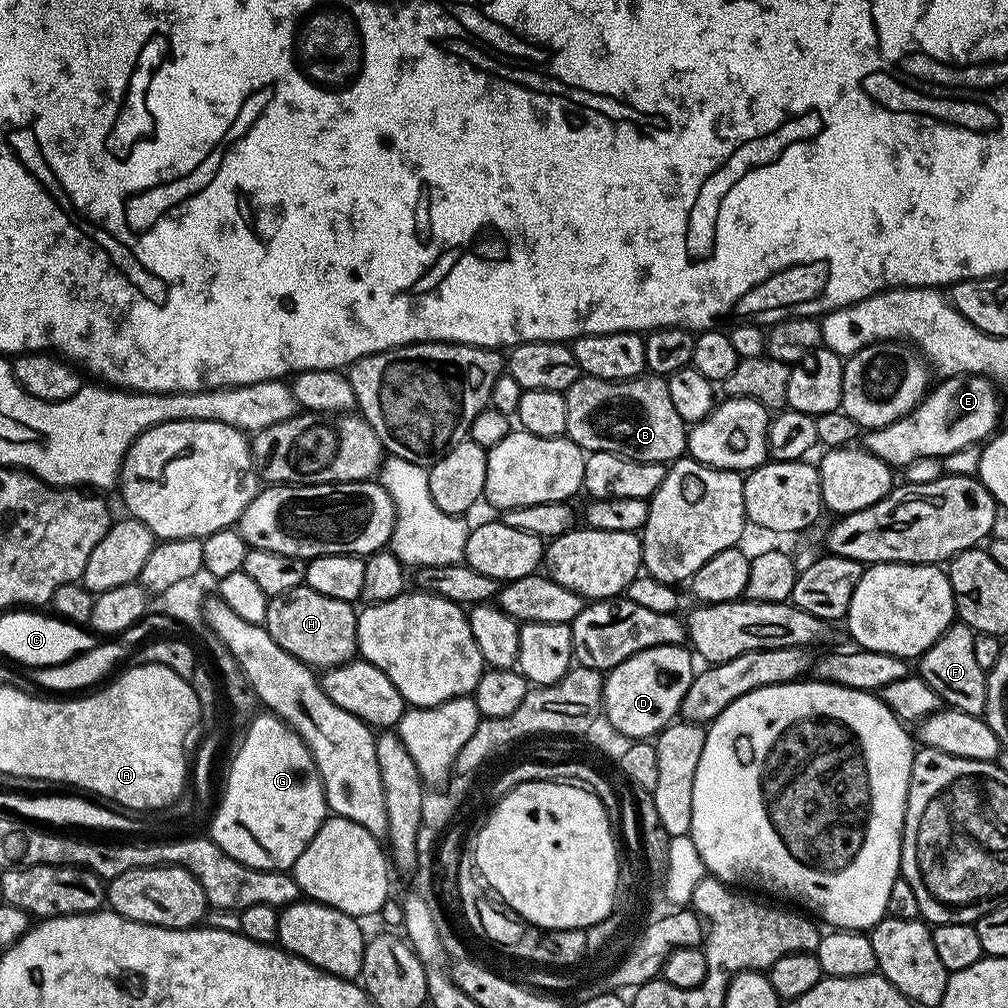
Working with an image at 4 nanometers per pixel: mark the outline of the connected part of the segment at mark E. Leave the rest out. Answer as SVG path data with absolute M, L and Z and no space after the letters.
M945 376L939 382L910 414L881 428L867 429L862 436L863 448L882 458L889 468L899 470L919 460L939 461L958 450L983 445L997 431L1000 420L997 385L987 376Z

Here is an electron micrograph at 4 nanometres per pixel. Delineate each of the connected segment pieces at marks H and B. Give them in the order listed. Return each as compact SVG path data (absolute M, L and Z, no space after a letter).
M301 586L269 599L264 624L270 638L274 638L286 654L294 654L294 658L313 670L327 670L346 664L357 655L357 615L357 609L349 601L326 598L326 594L318 594L318 590Z
M581 374L578 382L574 382L574 386L570 386L564 393L566 398L566 436L567 439L573 440L579 448L583 448L585 453L589 452L609 452L610 454L618 454L625 456L628 460L637 460L638 462L658 462L665 466L671 465L673 460L679 460L687 453L688 450L688 428L682 418L678 418L678 410L674 410L674 402L670 399L670 390L665 377L645 374L635 376L633 380L603 380L602 378L594 378L593 376L585 376Z

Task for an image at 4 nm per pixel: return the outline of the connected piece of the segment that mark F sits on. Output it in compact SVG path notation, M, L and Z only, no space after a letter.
M959 622L952 623L940 635L938 642L934 642L934 646L930 646L918 658L918 664L920 664L918 674L949 709L983 717L986 710L988 678L986 669L978 666L976 655L974 655L976 637L977 633L973 632L970 626Z

